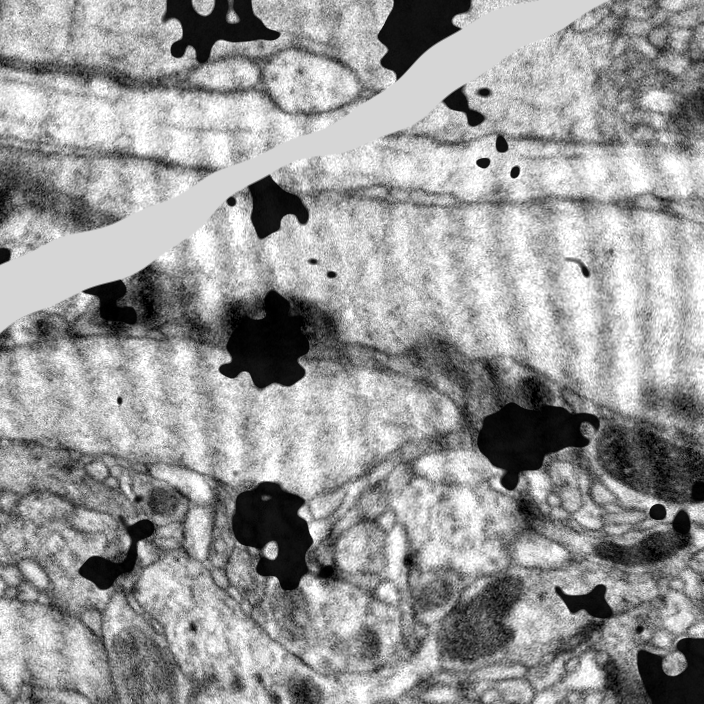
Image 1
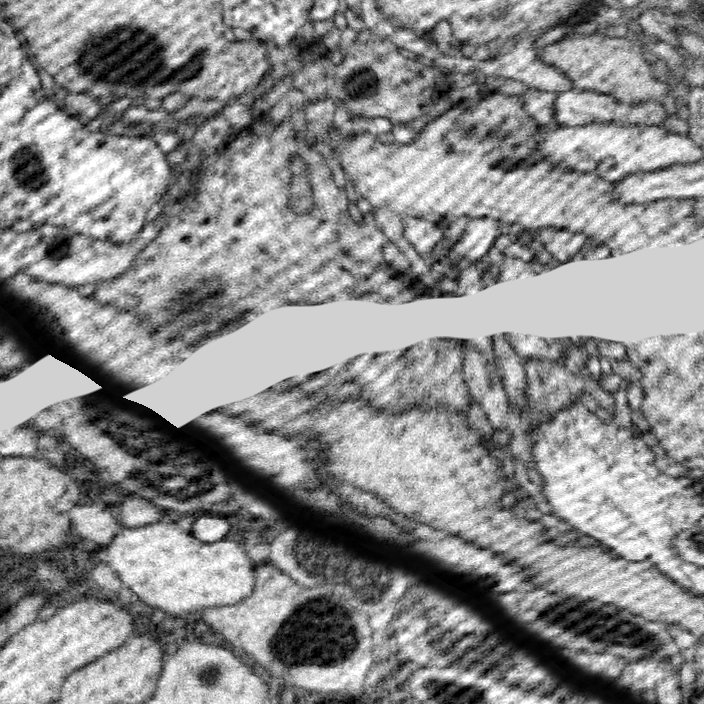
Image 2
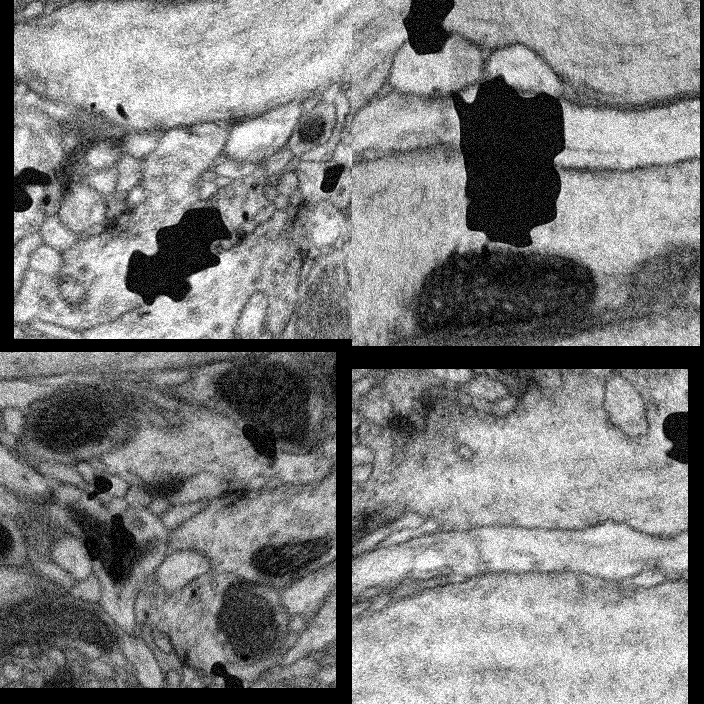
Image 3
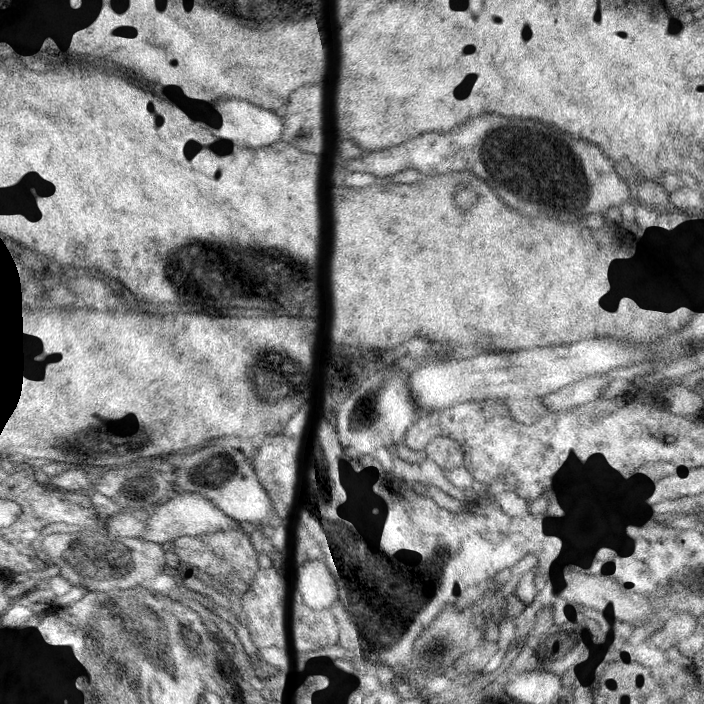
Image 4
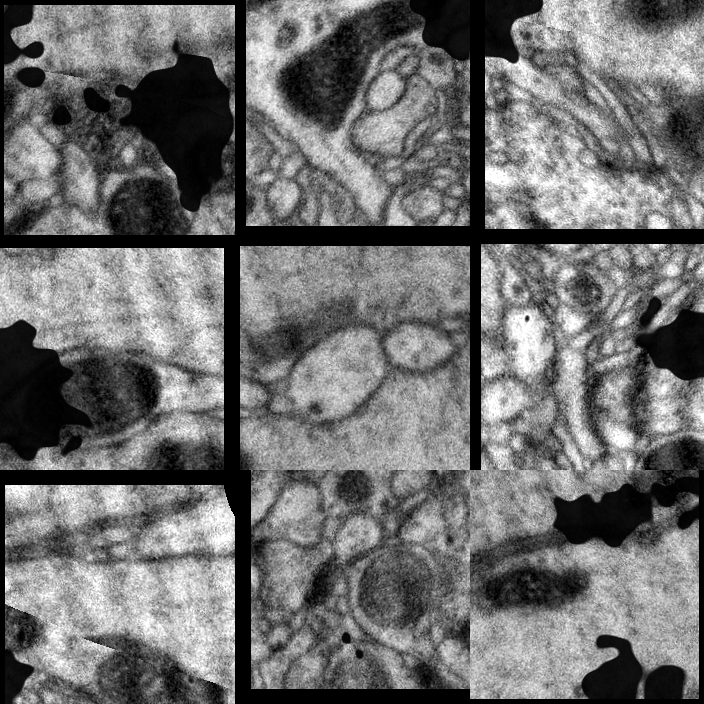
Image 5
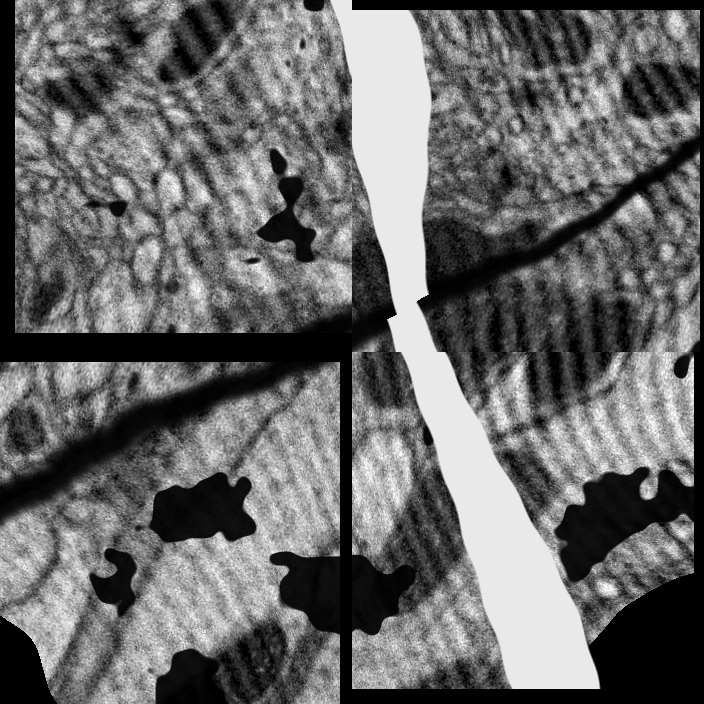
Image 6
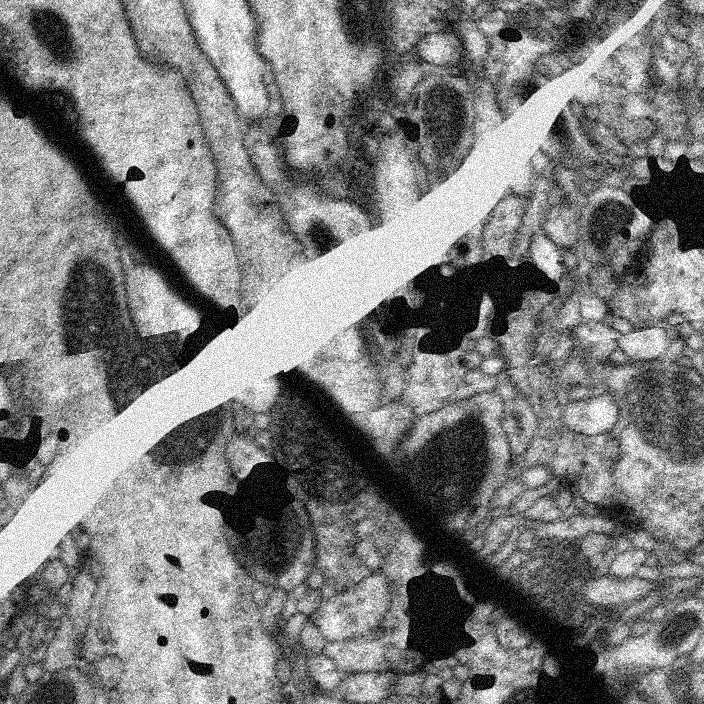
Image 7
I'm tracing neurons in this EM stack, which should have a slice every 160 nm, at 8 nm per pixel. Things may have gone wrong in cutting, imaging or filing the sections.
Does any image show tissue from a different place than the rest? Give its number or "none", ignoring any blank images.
2

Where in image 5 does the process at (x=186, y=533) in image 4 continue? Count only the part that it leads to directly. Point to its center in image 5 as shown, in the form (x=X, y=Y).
(x=296, y=516)

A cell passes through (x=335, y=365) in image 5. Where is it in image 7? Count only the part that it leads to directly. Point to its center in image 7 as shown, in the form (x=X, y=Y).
(x=172, y=317)

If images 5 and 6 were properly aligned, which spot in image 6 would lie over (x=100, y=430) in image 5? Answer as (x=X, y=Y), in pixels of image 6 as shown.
(x=568, y=341)

